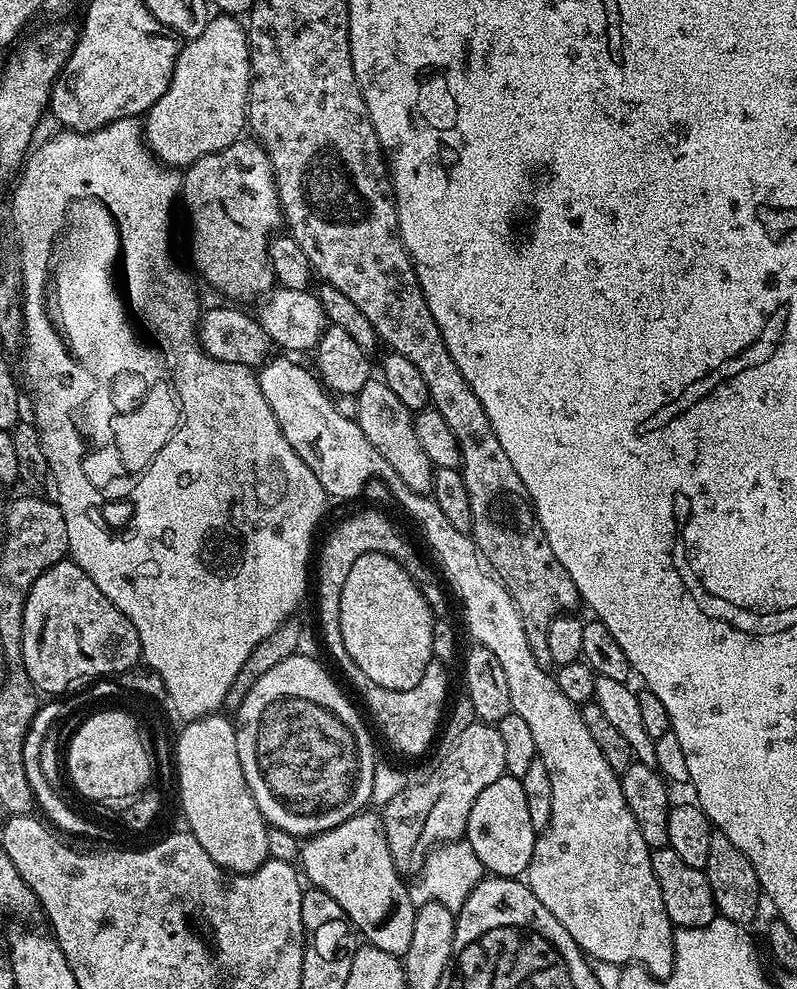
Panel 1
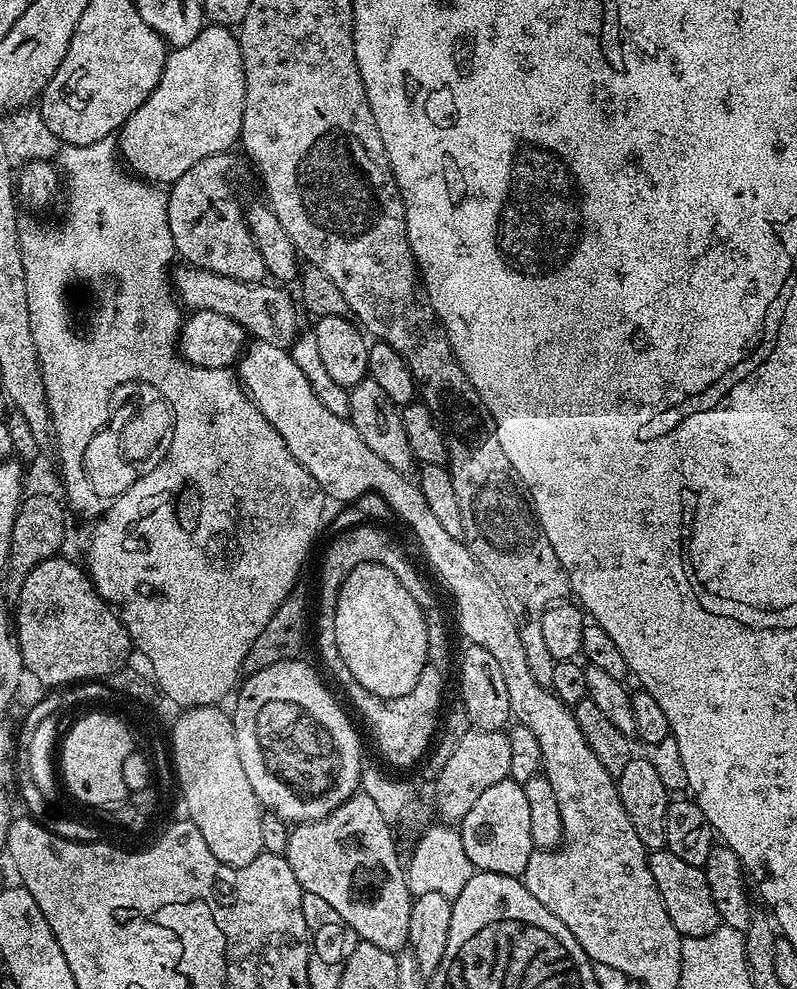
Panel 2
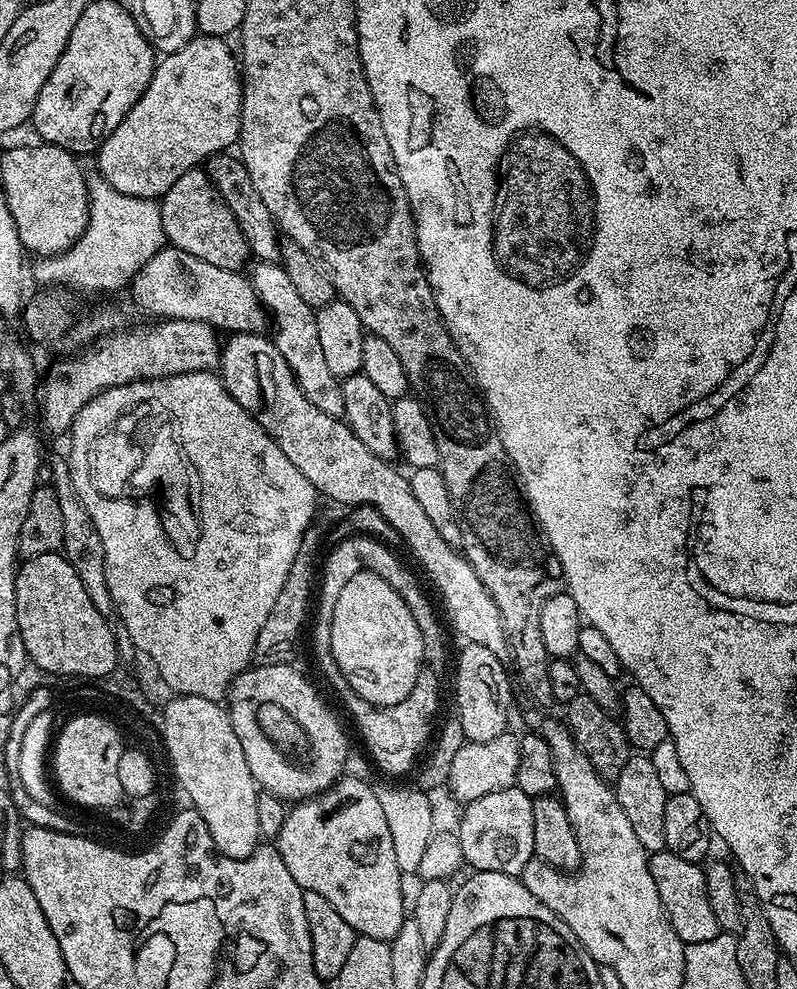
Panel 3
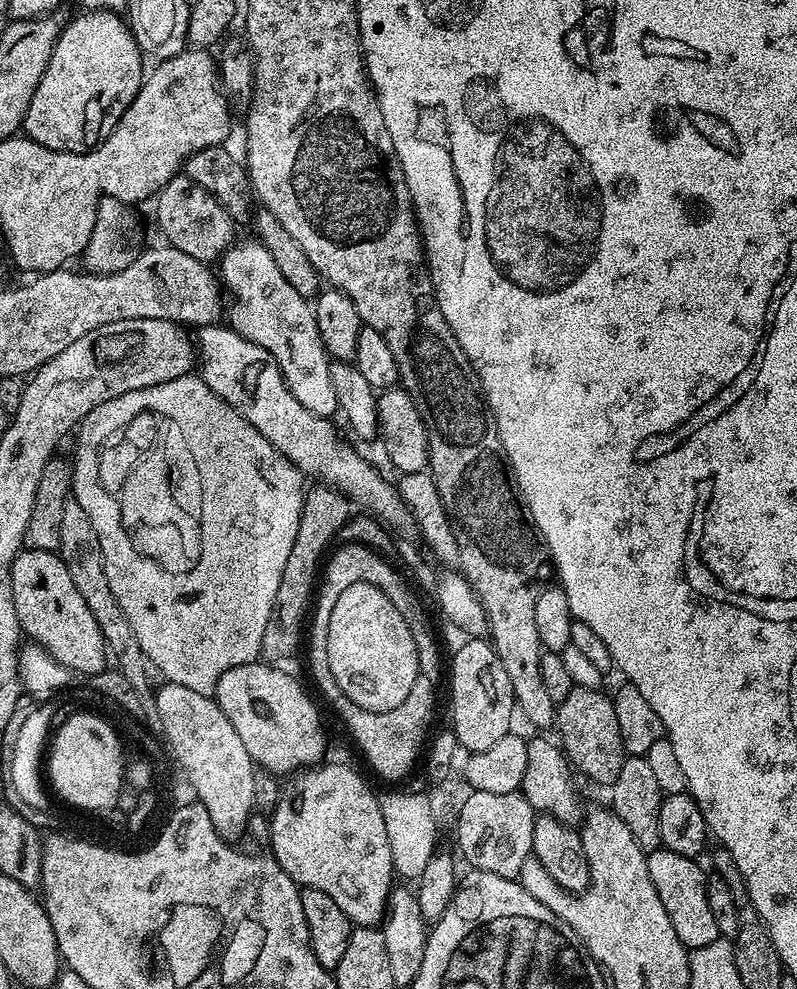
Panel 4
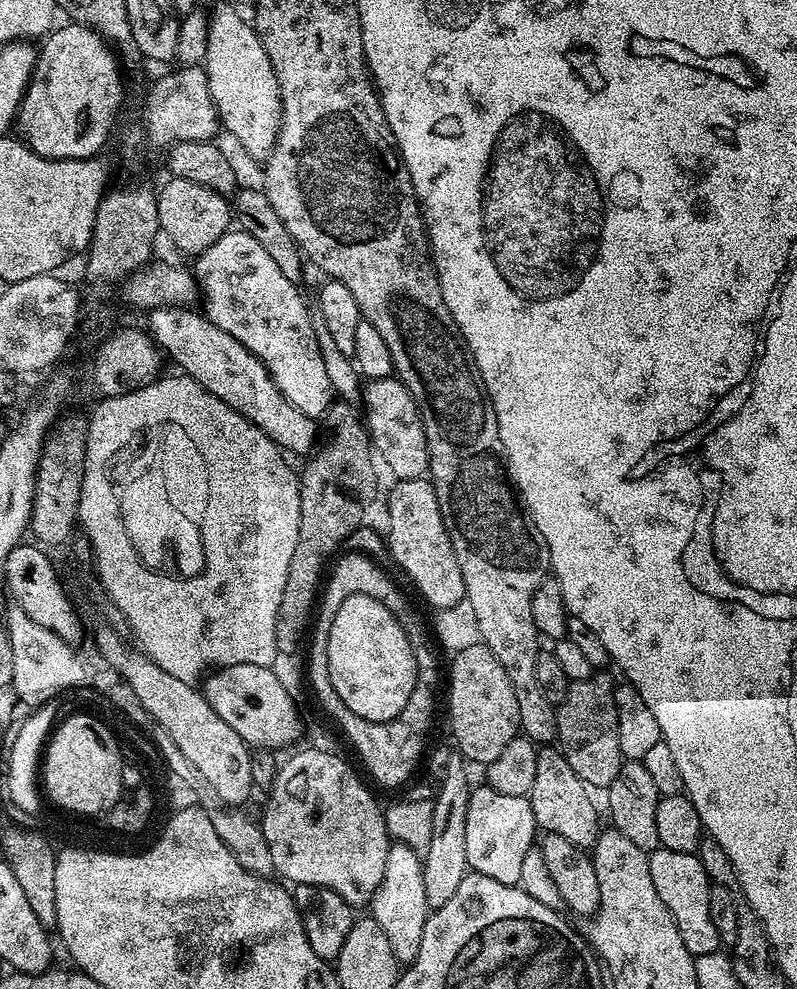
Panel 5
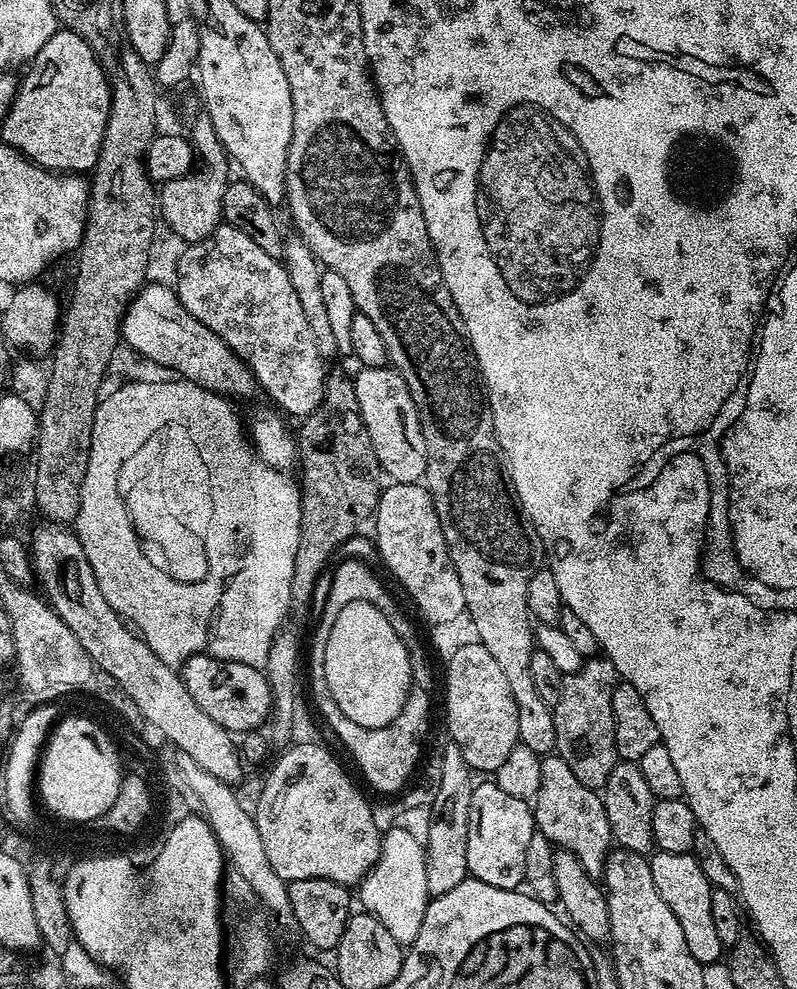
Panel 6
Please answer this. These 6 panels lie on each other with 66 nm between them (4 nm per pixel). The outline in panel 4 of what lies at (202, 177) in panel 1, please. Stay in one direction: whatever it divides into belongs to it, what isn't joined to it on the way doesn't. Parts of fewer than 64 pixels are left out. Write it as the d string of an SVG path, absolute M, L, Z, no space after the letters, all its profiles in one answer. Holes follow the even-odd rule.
M177 174L167 186L155 197L156 220L160 223L160 232L173 248L182 250L182 254L190 254L190 258L198 258L205 262L219 261L226 249L234 243L232 228L234 222L226 214L226 210L198 182L188 176Z

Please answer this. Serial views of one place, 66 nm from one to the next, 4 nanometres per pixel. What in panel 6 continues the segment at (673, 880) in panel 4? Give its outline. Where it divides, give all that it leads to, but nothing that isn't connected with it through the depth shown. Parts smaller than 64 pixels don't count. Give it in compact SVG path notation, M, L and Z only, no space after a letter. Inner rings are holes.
M656 850L651 853L648 865L650 874L654 874L654 886L658 886L658 894L662 894L662 902L666 902L668 912L674 914L678 926L682 926L682 938L692 958L702 966L721 963L726 949L722 938L718 938L714 917L710 911L713 887L706 874L702 874L699 859L692 852L670 854Z

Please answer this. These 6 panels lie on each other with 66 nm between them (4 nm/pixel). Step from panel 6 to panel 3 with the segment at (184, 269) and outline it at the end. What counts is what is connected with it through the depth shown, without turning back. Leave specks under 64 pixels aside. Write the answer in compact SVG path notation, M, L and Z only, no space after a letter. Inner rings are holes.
M260 262L255 265L257 268L250 272L252 289L256 291L256 297L265 309L276 319L276 336L274 343L286 358L294 378L300 384L302 394L310 398L322 414L343 417L346 398L342 398L341 377L330 374L328 365L324 360L322 345L318 338L318 322L313 308L302 302L301 296L294 290L290 278L286 278L286 270L276 262Z

